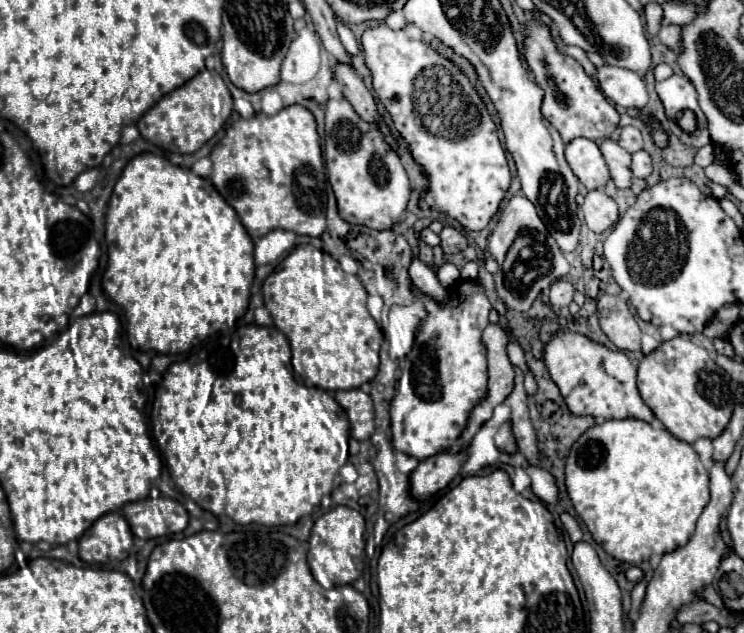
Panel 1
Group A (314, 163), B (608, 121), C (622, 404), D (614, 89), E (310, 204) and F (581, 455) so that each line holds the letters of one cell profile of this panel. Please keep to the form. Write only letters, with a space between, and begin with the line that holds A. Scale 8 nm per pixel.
A E
B
C
D
F

